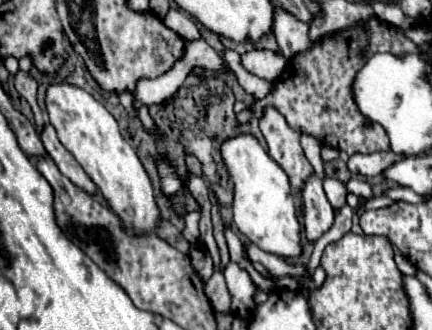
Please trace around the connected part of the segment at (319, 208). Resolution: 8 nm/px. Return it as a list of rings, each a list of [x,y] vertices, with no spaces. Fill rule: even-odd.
[[[312,175],[302,189],[304,199],[304,233],[308,243],[316,243],[334,223],[334,209],[322,189],[322,179]]]

